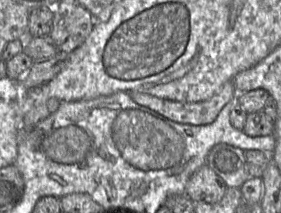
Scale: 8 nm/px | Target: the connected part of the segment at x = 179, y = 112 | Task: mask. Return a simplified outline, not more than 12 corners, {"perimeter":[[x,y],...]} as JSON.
{"perimeter":[[232,80],[210,99],[172,101],[141,92],[129,93],[171,121],[211,124],[238,95]]}

